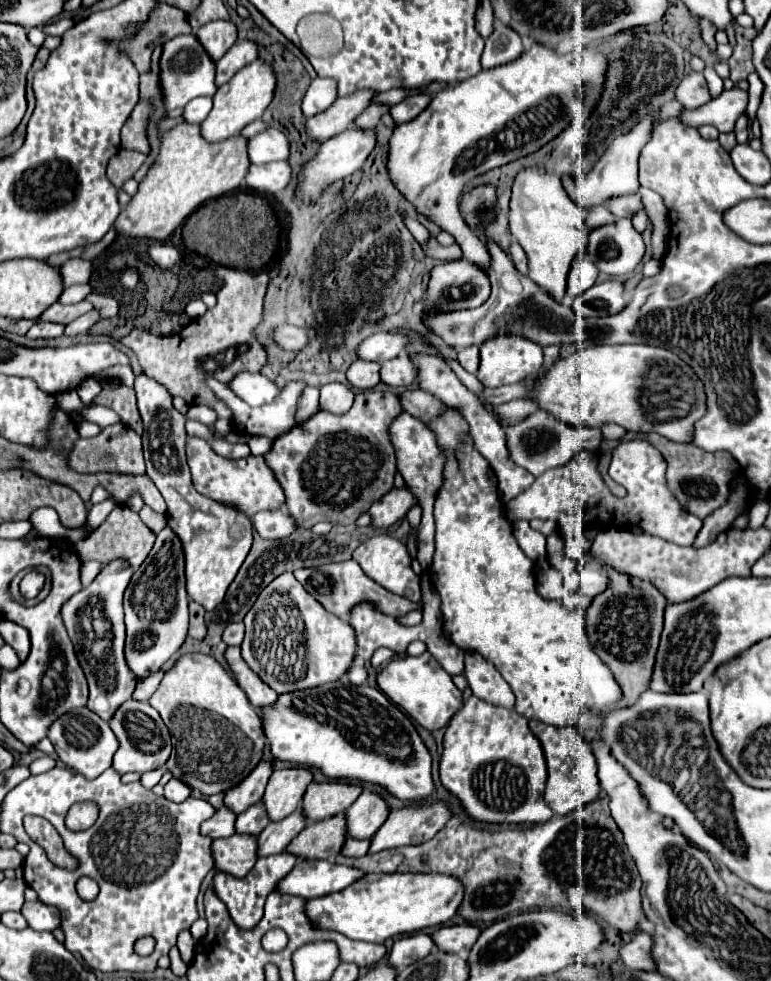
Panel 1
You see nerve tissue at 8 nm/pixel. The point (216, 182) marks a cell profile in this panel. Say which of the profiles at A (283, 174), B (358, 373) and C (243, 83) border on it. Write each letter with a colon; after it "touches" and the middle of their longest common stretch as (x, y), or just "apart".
A: touches (246, 175)
B: apart
C: touches (213, 142)

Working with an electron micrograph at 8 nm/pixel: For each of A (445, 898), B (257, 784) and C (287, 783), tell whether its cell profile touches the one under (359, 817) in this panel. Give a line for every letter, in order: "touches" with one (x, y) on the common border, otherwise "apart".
A: apart
B: apart
C: apart

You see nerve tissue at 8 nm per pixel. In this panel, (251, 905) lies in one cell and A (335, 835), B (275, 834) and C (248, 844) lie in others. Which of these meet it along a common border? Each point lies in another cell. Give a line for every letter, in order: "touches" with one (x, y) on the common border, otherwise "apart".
A: touches (292, 854)
B: touches (271, 854)
C: touches (235, 876)

